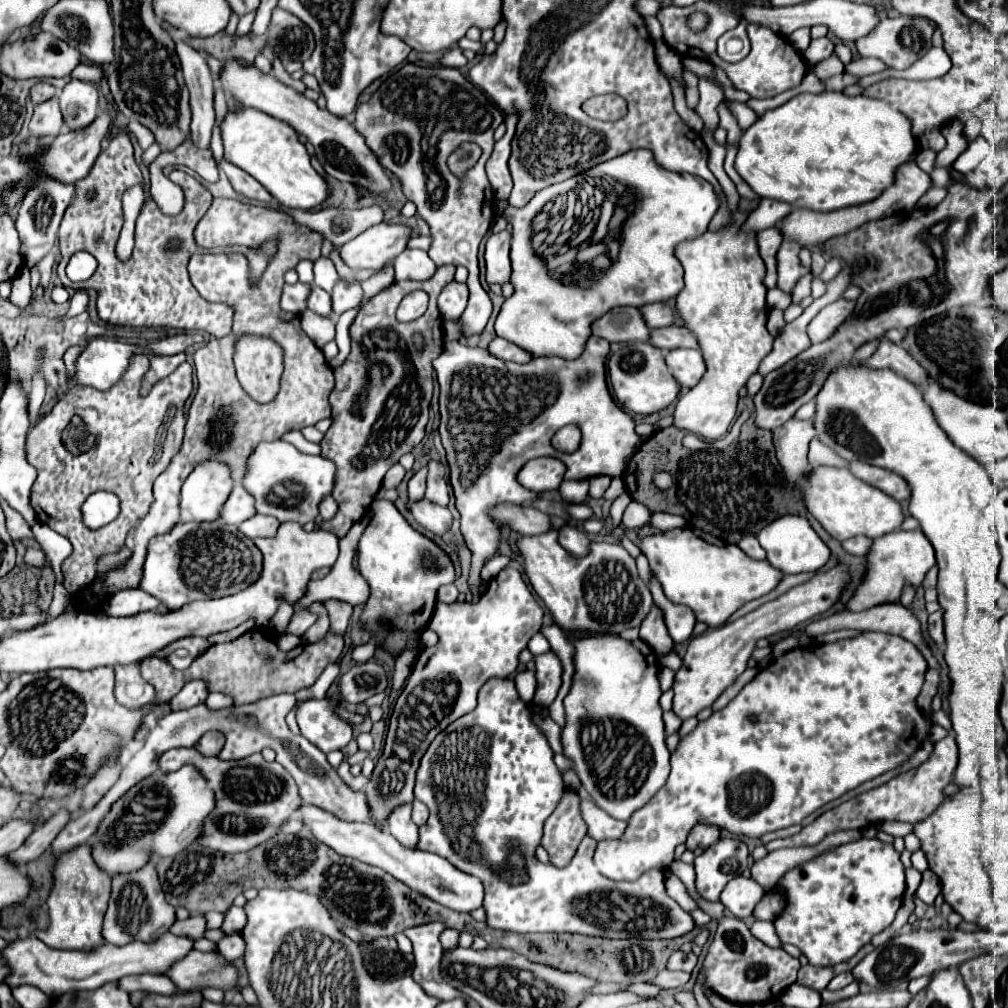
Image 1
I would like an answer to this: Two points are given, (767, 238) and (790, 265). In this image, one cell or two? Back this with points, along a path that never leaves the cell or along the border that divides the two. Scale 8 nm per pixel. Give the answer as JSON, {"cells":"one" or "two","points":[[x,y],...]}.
{"cells":"two","points":[[777,288],[777,254],[785,238]]}

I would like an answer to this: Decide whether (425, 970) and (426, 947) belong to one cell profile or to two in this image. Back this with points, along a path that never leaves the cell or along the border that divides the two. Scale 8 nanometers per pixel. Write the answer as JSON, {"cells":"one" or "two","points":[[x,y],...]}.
{"cells":"one","points":[[423,959]]}

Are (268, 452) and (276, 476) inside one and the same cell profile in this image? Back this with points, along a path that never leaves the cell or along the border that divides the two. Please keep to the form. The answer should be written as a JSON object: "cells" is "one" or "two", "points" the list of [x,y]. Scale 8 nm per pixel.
{"cells":"one","points":[[271,464]]}

